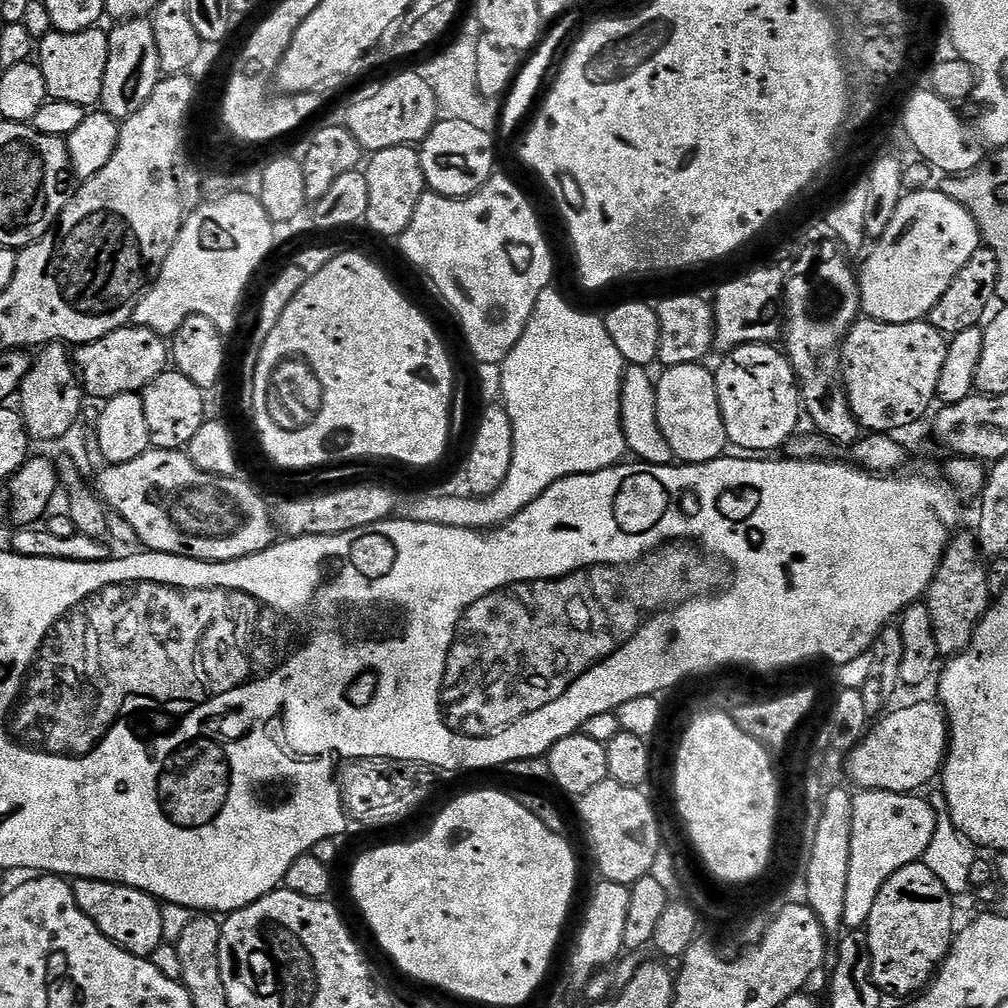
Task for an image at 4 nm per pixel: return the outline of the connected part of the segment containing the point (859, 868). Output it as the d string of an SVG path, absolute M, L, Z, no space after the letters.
M860 790L853 795L850 878L846 878L845 929L863 929L885 882L898 870L923 861L926 846L930 846L930 838L934 838L936 809L922 797L923 795L911 792L871 790Z

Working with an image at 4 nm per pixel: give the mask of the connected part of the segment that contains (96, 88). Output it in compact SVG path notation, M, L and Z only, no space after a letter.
M97 26L81 32L53 30L45 40L39 41L38 63L42 78L46 78L46 90L51 99L74 102L74 106L82 106L85 110L99 105L108 61L108 32L102 29Z

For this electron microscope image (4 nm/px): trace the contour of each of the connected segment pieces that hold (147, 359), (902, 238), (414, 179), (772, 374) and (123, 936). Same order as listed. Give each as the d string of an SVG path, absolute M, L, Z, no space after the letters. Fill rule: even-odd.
M125 326L106 334L106 338L79 345L74 352L74 367L89 397L107 398L127 392L143 393L144 387L154 382L158 374L169 371L170 344L154 330Z
M909 191L901 198L886 234L875 241L876 249L869 254L868 261L859 265L863 315L887 324L925 319L981 244L974 218L945 192Z
M407 144L373 152L367 157L363 174L370 189L370 206L366 206L364 215L366 224L380 236L400 237L410 226L410 218L414 218L414 210L418 210L418 202L426 191L419 151Z
M743 344L733 350L733 352L727 353L723 357L724 360L720 365L715 365L714 371L716 374L716 389L718 390L718 406L722 410L722 422L726 426L726 434L728 435L728 443L733 449L739 450L744 454L774 454L778 448L783 449L787 445L788 441L793 436L797 435L798 429L796 428L800 424L800 416L802 420L802 397L800 394L800 382L796 378L796 372L792 369L792 362L788 359L787 355L783 351L780 352L776 349L776 346L772 344Z
M76 880L72 884L72 893L82 914L86 914L86 918L90 918L90 922L122 950L148 958L159 944L165 943L160 913L162 904L149 892L105 880Z

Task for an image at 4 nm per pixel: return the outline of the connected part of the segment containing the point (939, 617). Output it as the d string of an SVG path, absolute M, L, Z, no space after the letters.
M970 531L960 532L949 539L942 562L926 593L930 618L934 622L934 642L938 642L941 657L960 655L970 646L976 627L988 613L994 597L988 585L988 570L977 537Z

